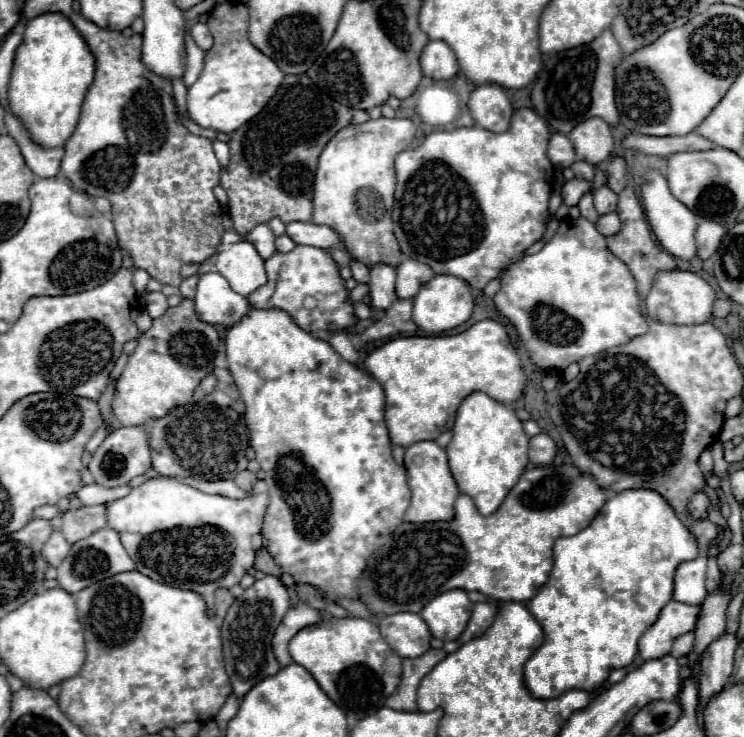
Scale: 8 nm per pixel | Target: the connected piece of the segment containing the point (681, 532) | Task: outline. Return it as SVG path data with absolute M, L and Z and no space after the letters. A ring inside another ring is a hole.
M637 488L637 490L623 490L621 494L611 496L605 506L601 508L601 512L595 516L595 520L581 532L577 532L575 536L567 536L567 538L559 538L553 546L553 570L551 576L547 580L547 584L527 602L529 612L535 616L535 620L541 624L543 632L545 632L545 642L541 648L535 650L535 654L527 660L525 664L525 684L529 688L529 692L535 698L557 698L567 690L573 688L581 688L581 690L595 690L599 688L611 670L615 668L625 668L629 666L635 656L637 656L637 640L641 638L641 634L657 620L661 608L671 600L673 596L673 576L675 576L675 568L685 562L685 560L693 560L699 556L699 546L697 546L697 538L689 532L689 528L679 520L679 516L675 514L675 510L671 508L671 504L655 490L647 490L647 488Z

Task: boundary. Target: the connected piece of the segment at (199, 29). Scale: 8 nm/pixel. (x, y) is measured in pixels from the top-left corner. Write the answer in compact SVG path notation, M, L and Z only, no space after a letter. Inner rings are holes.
M201 22L193 24L193 26L191 26L191 36L193 36L195 44L197 44L201 50L209 50L209 48L213 46L213 36L211 36L207 24L201 24Z

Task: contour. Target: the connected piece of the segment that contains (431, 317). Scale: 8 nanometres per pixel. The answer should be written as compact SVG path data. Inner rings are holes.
M451 274L435 276L427 284L423 284L417 296L413 298L413 322L427 334L439 334L445 330L453 330L461 326L463 322L467 322L471 318L471 312L473 312L473 296L471 296L469 284Z

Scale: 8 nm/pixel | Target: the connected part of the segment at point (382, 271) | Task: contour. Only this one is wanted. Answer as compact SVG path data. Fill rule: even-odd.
M377 264L371 268L369 280L369 304L375 310L387 310L397 300L395 294L395 268Z

